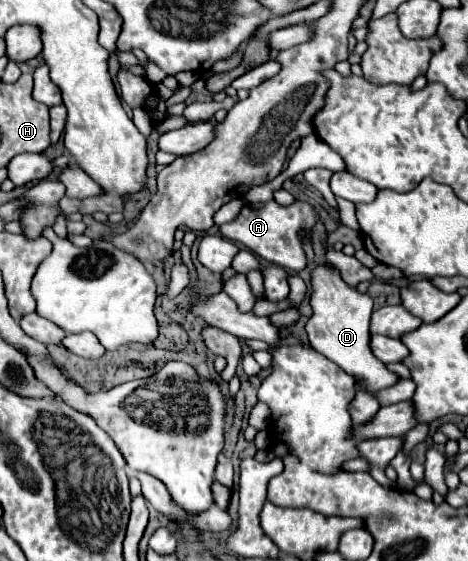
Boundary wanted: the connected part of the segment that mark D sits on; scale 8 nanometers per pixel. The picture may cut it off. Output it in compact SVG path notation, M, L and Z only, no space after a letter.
M329 263L313 265L311 269L311 307L313 315L307 321L305 329L309 335L309 343L315 351L337 363L343 371L363 381L363 389L379 391L397 381L397 375L385 369L381 361L371 355L369 349L369 321L373 311L373 299L367 293L359 293L355 287L349 287L339 269Z

